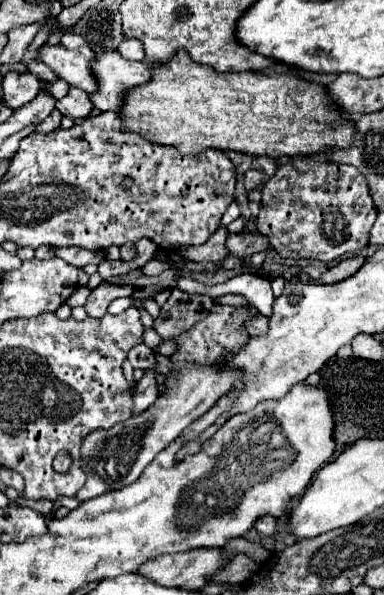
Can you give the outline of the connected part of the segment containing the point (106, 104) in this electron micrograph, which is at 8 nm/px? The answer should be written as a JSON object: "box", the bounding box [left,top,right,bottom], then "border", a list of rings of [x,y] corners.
{"box":[91,50,151,112],"border":[[[117,50],[97,56],[91,68],[99,84],[99,90],[91,94],[91,102],[97,110],[119,112],[125,92],[151,80],[151,68],[145,62],[125,60],[117,54]]]}

